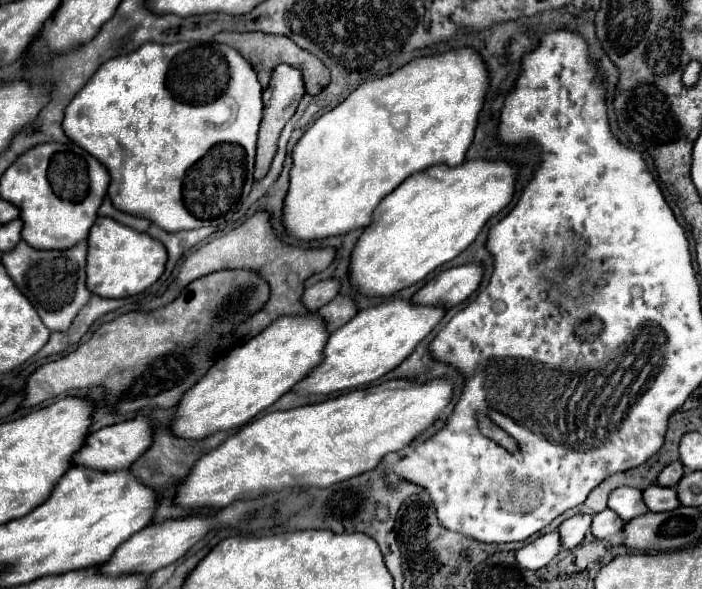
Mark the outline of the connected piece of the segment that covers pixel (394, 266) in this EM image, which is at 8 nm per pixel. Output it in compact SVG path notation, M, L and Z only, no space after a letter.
M477 159L457 167L437 165L405 179L379 203L371 223L357 239L349 261L351 287L365 297L391 297L455 259L475 241L483 225L511 201L515 173L511 163Z

